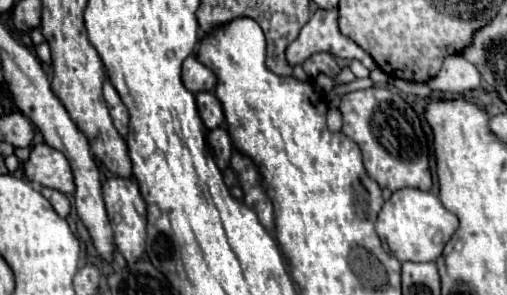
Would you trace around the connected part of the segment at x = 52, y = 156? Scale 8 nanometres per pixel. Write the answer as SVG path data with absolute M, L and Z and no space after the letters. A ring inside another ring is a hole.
M46 143L34 145L30 159L24 163L24 173L32 183L50 187L62 193L74 193L74 175L68 159L58 149Z

